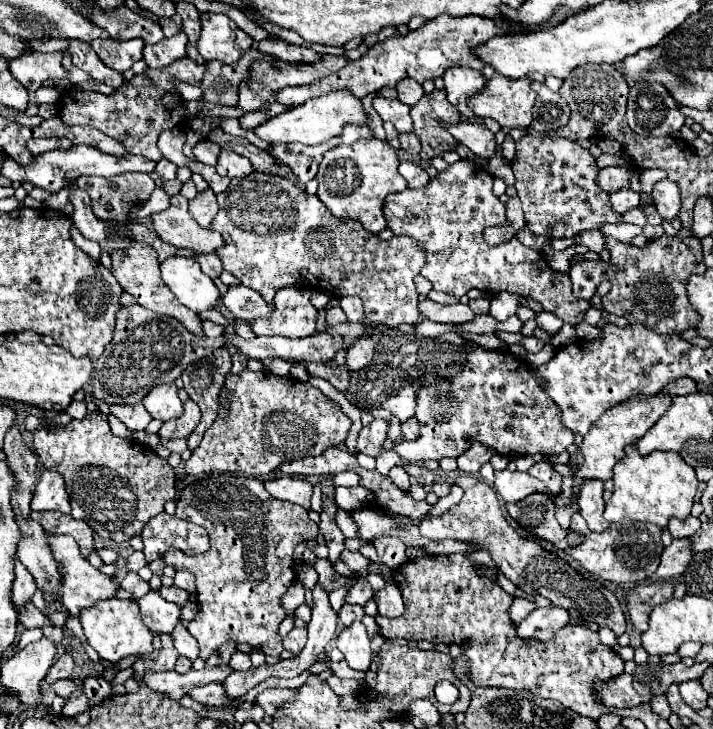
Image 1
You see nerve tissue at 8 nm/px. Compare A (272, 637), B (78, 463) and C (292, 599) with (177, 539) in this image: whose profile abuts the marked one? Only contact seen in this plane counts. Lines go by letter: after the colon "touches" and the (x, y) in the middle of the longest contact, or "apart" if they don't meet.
A: touches (183, 551)
B: touches (148, 521)
C: apart

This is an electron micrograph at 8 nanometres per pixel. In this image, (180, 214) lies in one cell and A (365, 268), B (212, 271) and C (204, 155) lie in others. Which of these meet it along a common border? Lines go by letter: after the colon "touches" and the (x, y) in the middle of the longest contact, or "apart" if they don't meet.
A: touches (220, 235)
B: touches (205, 252)
C: apart

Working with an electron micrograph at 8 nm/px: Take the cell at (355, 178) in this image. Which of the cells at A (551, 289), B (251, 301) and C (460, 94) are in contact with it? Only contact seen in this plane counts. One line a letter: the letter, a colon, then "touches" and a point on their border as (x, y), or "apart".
A: touches (383, 204)
B: apart
C: apart

